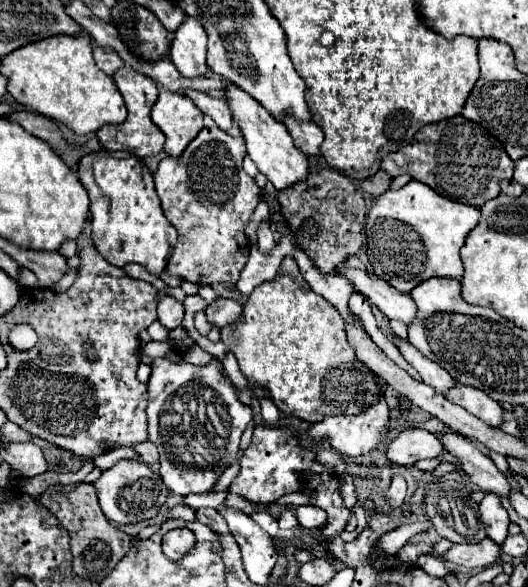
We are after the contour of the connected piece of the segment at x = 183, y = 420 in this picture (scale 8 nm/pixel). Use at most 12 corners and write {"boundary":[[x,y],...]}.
{"boundary":[[152,361],[148,439],[176,495],[210,491],[252,407],[222,363]]}

